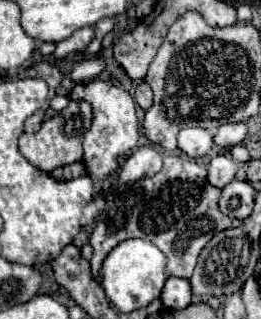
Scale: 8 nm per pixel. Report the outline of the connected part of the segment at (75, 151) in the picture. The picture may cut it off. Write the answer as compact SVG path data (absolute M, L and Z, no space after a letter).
M71 101L61 113L57 113L51 121L43 121L39 131L23 133L19 137L19 151L21 155L41 171L53 171L55 167L63 167L67 163L81 161L83 157L83 135L91 127L91 107L85 101Z

